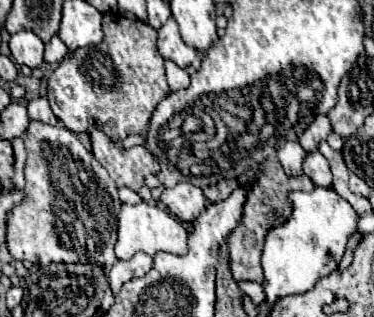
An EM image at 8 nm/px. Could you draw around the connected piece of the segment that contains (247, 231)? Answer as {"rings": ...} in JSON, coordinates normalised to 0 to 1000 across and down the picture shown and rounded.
{"rings":[[[711,508],[695,521],[684,539],[684,577],[674,603],[663,609],[663,628],[652,640],[652,678],[636,716],[620,729],[610,754],[615,779],[615,849],[631,886],[684,886],[701,893],[701,842],[695,842],[695,804],[706,779],[706,754],[727,716],[743,716],[759,703],[781,666],[775,640],[775,603],[834,603],[840,577],[829,558],[802,552],[802,558],[770,558],[743,508]]]}

